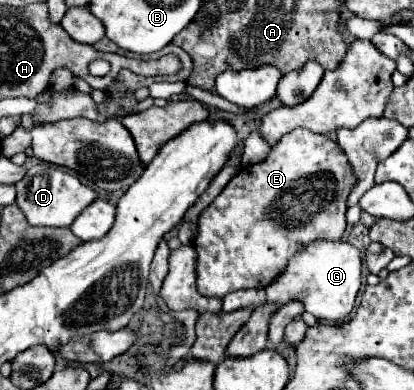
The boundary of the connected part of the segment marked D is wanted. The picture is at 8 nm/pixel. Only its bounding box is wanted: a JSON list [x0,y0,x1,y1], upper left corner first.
[17,166,97,226]

